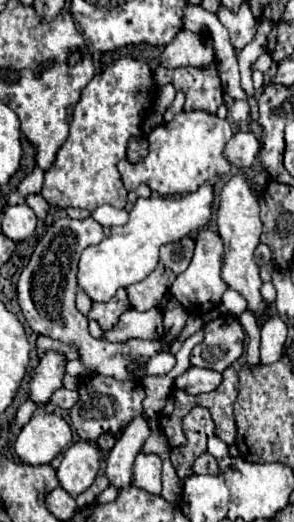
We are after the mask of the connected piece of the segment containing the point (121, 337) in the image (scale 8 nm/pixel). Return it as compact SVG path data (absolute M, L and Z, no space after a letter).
M129 308L111 330L103 332L101 338L107 342L125 342L129 338L159 338L163 336L161 320L163 312L159 308L151 308L147 312Z

